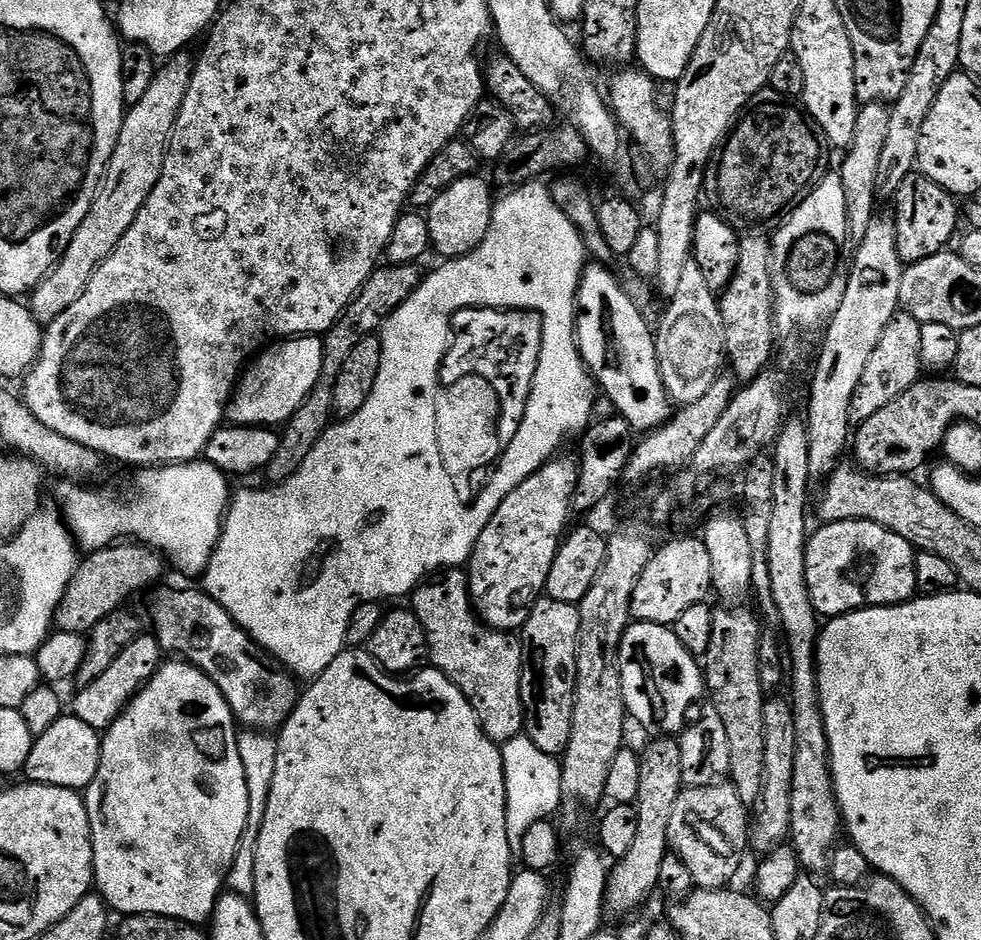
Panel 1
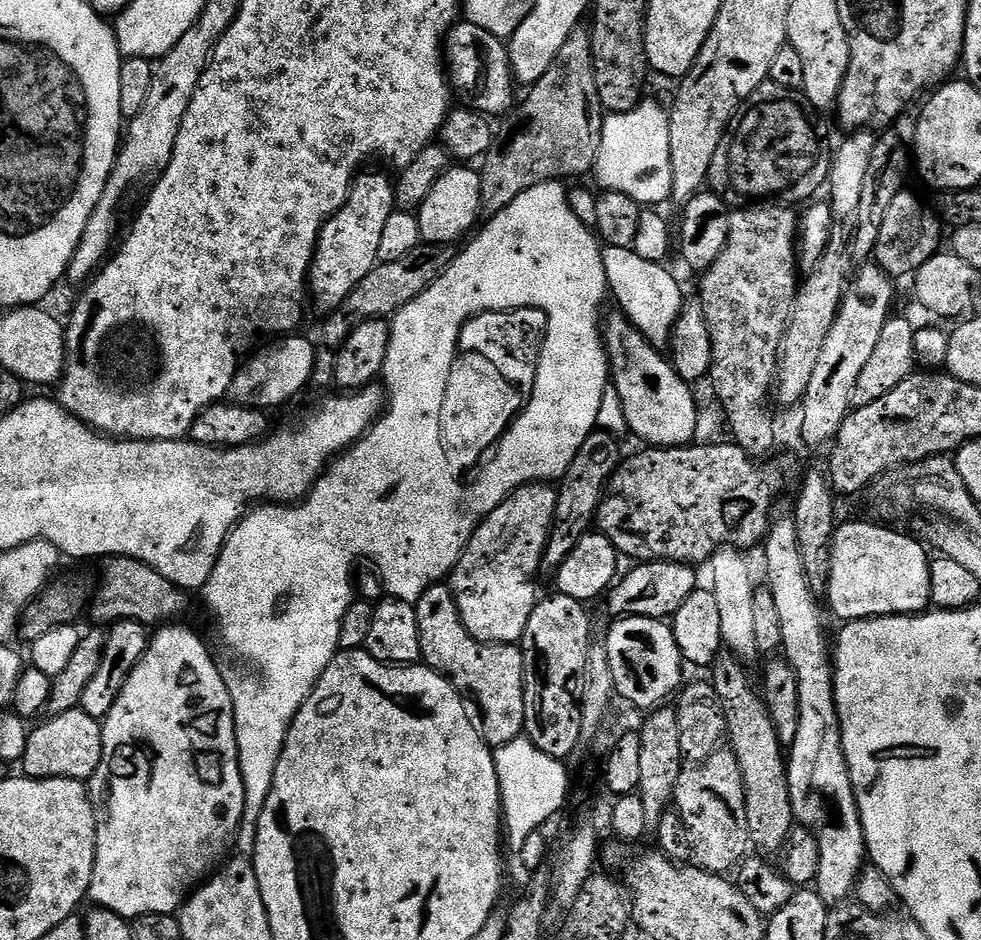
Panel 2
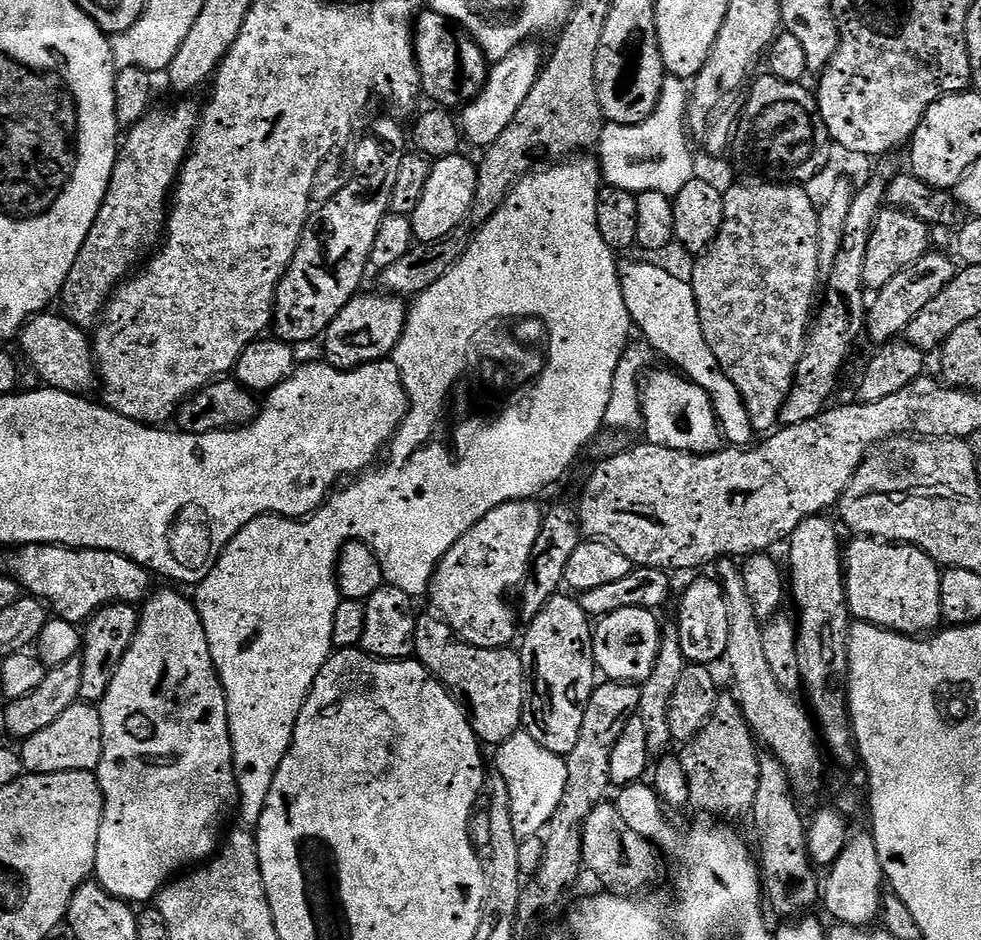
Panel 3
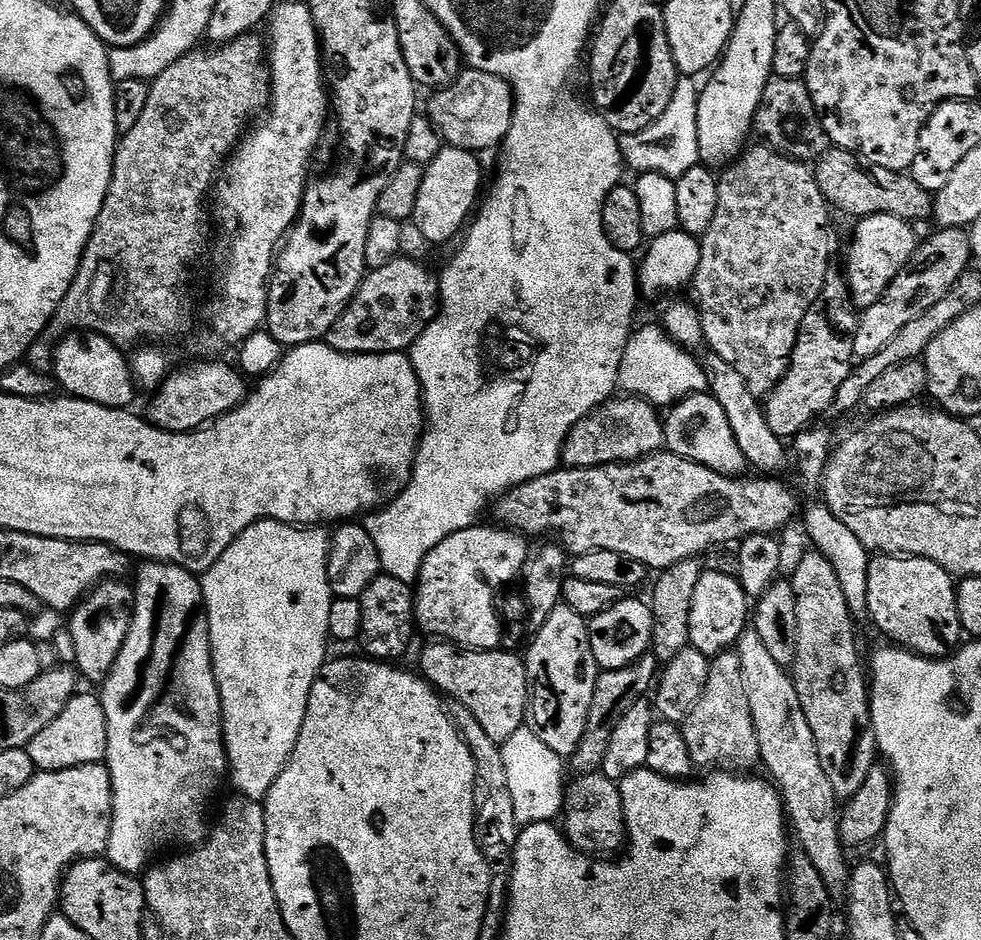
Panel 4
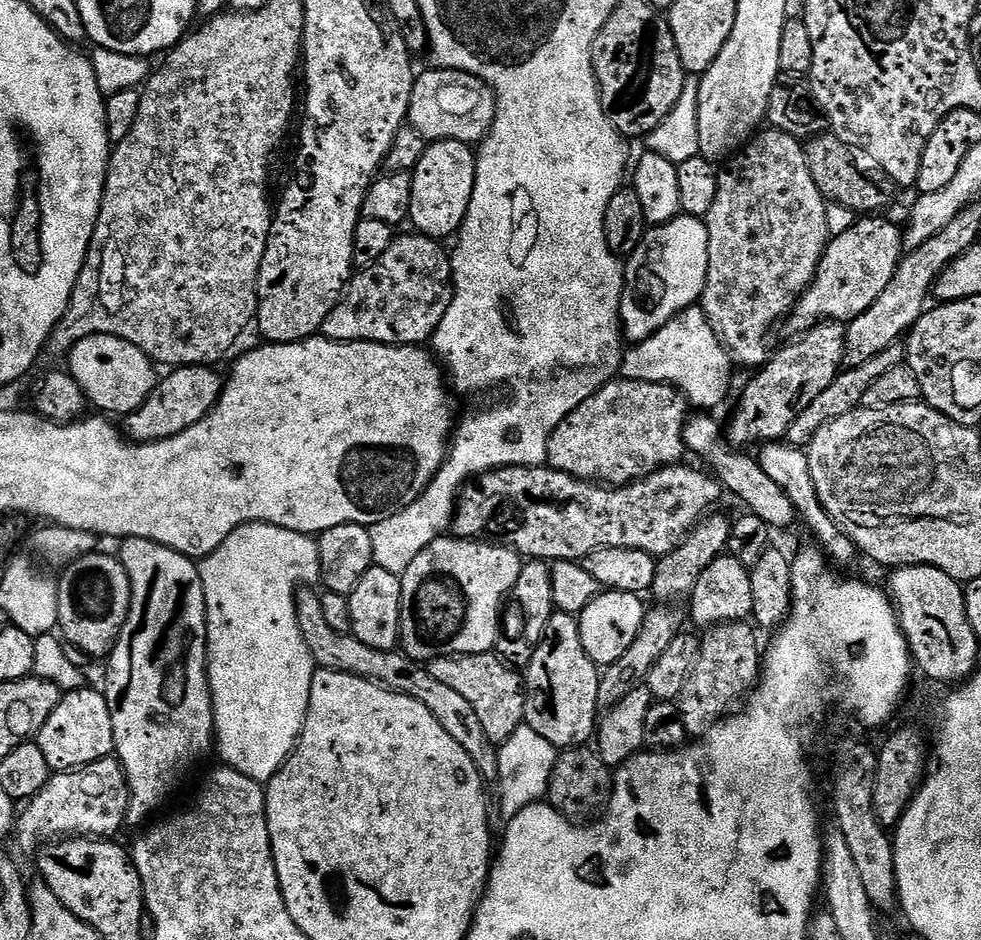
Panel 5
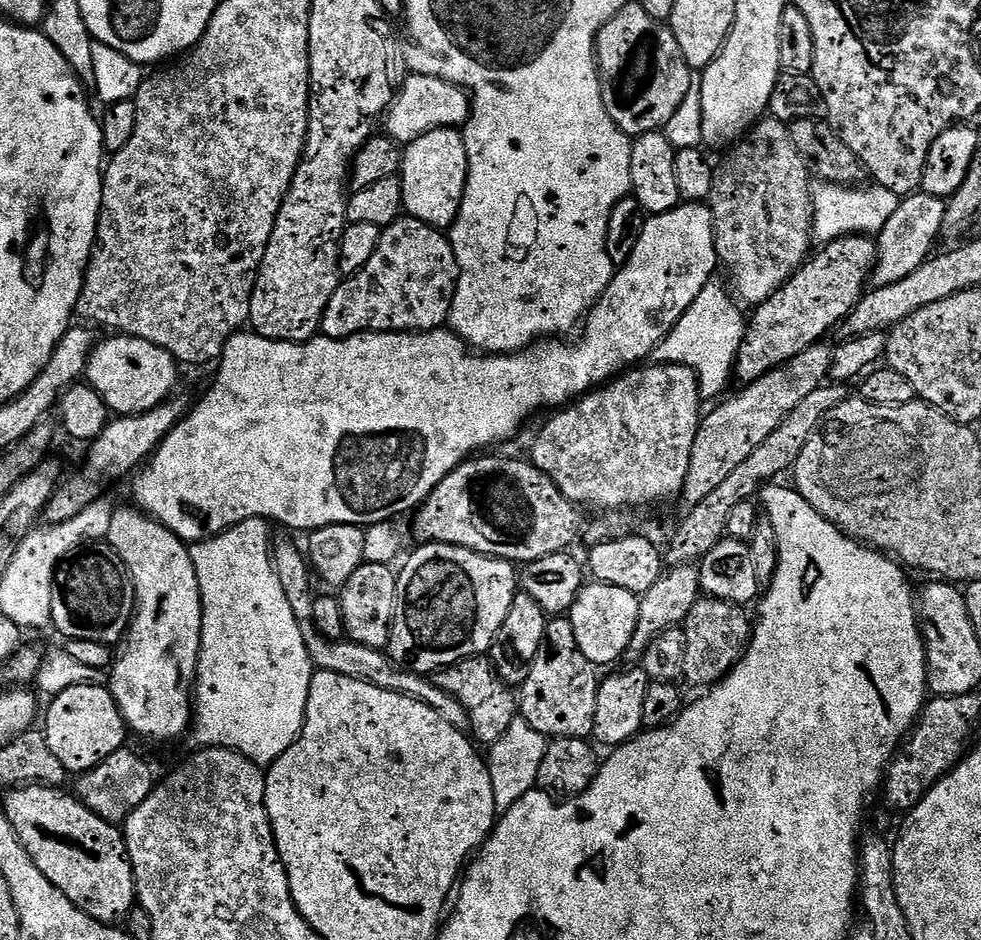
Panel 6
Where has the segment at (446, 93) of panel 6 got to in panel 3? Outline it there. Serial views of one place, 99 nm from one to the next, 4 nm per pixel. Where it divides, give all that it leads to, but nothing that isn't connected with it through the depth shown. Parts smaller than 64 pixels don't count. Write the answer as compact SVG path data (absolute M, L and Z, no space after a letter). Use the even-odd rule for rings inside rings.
M525 42L510 53L506 58L497 60L488 69L488 80L484 89L475 98L465 104L458 112L460 135L468 140L477 150L489 148L502 135L502 130L514 122L514 114L518 114L522 102L534 90L534 82L540 76L540 70L546 63L545 53L540 53L536 42Z

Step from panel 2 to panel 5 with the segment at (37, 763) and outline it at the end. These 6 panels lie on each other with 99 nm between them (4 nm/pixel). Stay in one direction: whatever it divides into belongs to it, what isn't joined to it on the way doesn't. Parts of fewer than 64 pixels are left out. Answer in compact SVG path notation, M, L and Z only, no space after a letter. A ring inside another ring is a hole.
M91 686L75 688L73 692L63 693L58 706L54 706L54 714L50 714L50 718L46 718L46 726L42 726L38 743L42 755L46 757L46 762L52 767L53 773L72 772L75 768L85 768L88 764L113 755L116 751L114 722L110 718L107 695L103 691L95 692Z

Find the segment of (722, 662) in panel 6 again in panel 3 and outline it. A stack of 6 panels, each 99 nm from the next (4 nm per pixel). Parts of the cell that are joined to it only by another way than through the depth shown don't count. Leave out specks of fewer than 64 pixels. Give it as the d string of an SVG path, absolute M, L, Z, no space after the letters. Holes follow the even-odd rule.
M719 695L712 722L689 741L678 756L687 778L691 807L710 814L728 814L732 818L747 815L758 792L761 774L760 752L756 748L757 741L735 695Z

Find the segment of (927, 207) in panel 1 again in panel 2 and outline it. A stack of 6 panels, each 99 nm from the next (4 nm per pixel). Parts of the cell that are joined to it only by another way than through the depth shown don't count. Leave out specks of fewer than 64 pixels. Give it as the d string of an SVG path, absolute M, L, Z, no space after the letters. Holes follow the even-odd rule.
M905 190L890 202L882 221L882 230L878 234L878 242L874 253L874 263L893 278L911 277L932 256L941 251L940 228L942 221L931 207L928 208L911 190Z

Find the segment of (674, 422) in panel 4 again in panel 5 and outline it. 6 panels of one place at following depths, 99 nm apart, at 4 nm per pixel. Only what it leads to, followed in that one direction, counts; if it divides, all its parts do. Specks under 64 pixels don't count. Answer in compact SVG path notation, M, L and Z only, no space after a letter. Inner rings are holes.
M712 414L689 415L682 431L684 434L684 446L689 453L701 456L704 460L712 463L711 471L715 479L725 489L728 488L745 504L751 515L762 518L773 529L784 528L793 519L797 519L797 512L792 507L790 498L770 480L766 471L762 470L759 459L755 455L747 456L747 451L733 450L727 443L722 442L722 424L715 420ZM721 440L721 444L720 444ZM732 451L732 452L731 452ZM716 471L716 472L715 472ZM728 487L728 488L727 488Z

